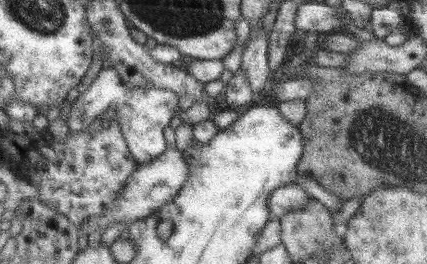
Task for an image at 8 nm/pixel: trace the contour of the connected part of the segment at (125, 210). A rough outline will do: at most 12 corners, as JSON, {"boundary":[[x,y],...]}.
{"boundary":[[183,152],[139,164],[115,210],[89,219],[84,235],[132,223],[170,203],[188,179]]}

